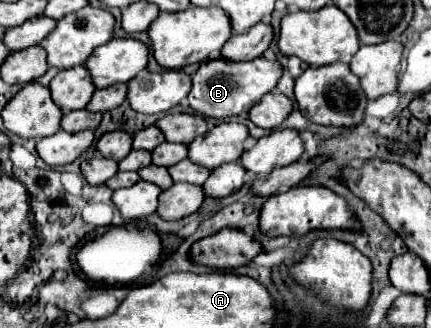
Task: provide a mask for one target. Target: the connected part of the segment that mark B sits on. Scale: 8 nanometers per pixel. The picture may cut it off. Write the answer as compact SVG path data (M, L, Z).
M255 58L249 62L231 62L231 60L209 60L199 66L193 76L193 90L189 92L189 106L211 118L229 118L253 108L267 92L271 92L281 78L281 64L265 58Z

